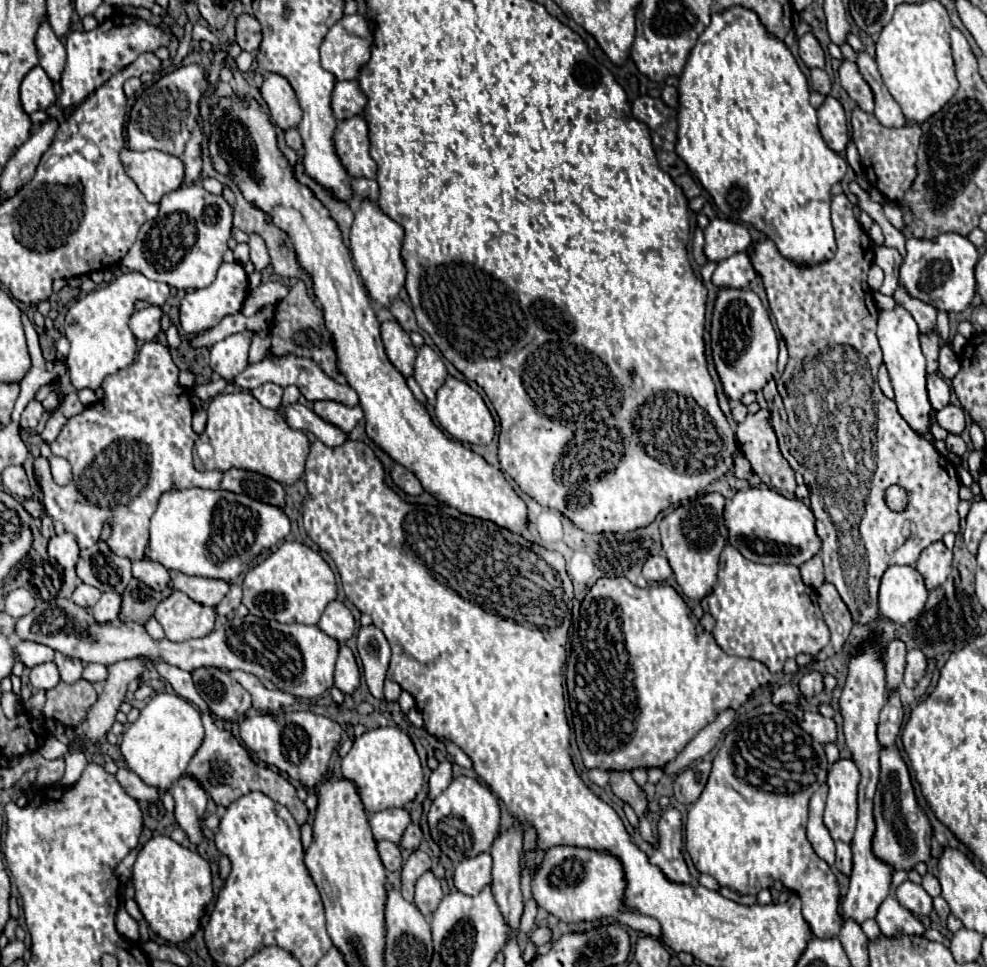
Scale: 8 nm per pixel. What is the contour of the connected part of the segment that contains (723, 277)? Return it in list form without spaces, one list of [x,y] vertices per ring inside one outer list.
[[[735,253],[723,261],[717,263],[717,269],[713,273],[713,285],[717,287],[733,287],[743,289],[755,279],[755,269],[747,257],[747,253]]]

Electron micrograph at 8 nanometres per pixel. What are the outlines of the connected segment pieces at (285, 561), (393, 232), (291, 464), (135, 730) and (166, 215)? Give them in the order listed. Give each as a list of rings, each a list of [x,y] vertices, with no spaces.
[[[285,541],[277,551],[247,571],[243,581],[243,605],[255,617],[275,619],[279,623],[315,625],[329,601],[337,597],[335,575],[323,557],[311,547]]]
[[[365,199],[351,225],[349,241],[351,241],[349,249],[351,249],[351,255],[355,261],[355,269],[359,271],[369,297],[377,305],[389,309],[391,303],[395,301],[399,289],[405,283],[405,267],[401,261],[403,227],[399,223],[395,223],[393,219],[389,219],[385,213],[381,213],[377,205],[373,205],[371,201]]]
[[[249,391],[215,395],[207,405],[207,427],[201,433],[199,441],[209,443],[215,453],[207,461],[201,461],[195,455],[197,469],[227,471],[231,467],[237,467],[261,473],[283,485],[293,485],[295,481],[299,481],[309,455],[309,441],[305,433],[291,429],[281,413],[263,407]]]
[[[157,693],[141,709],[141,715],[131,723],[121,737],[121,753],[133,773],[137,773],[147,785],[165,793],[187,769],[191,757],[203,743],[205,731],[199,711],[179,695]]]
[[[183,185],[159,201],[159,215],[147,239],[147,245],[137,245],[141,251],[129,251],[123,265],[131,271],[143,273],[147,279],[163,281],[177,289],[203,289],[215,281],[215,273],[223,263],[227,239],[231,233],[231,207],[223,197],[203,189],[203,185]]]

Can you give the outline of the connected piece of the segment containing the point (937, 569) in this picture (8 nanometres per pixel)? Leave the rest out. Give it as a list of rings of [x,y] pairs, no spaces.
[[[943,541],[931,543],[925,547],[917,559],[917,571],[921,573],[925,585],[929,591],[937,589],[945,583],[945,579],[951,573],[951,557],[953,553],[943,545]]]

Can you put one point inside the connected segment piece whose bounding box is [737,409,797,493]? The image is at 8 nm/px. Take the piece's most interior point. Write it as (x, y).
(757, 441)

